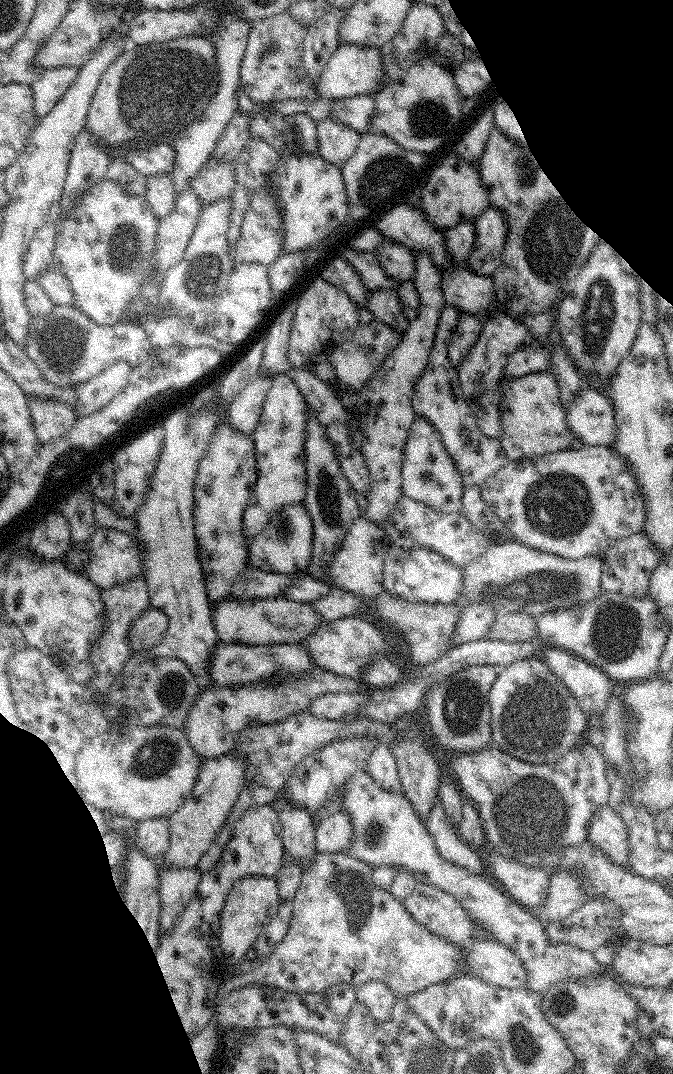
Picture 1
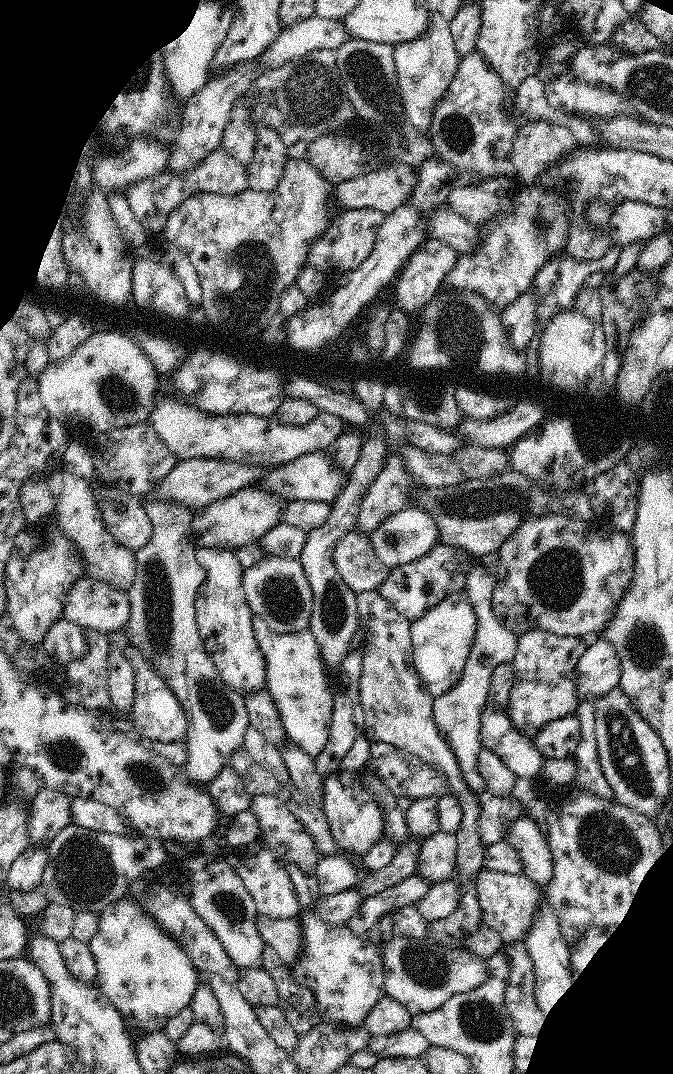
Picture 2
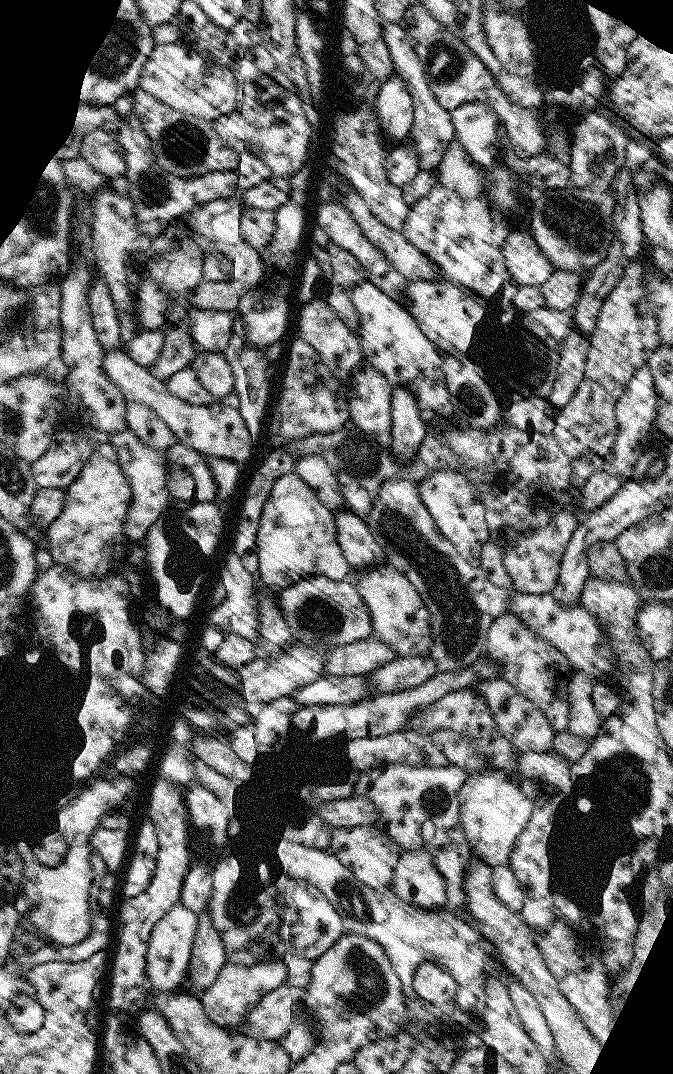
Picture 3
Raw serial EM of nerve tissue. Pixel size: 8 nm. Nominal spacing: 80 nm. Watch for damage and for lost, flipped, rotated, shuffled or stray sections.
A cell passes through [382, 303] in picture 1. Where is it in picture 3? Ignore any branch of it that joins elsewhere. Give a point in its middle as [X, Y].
[215, 373]

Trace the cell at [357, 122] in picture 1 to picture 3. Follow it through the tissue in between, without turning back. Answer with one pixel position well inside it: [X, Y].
[270, 195]

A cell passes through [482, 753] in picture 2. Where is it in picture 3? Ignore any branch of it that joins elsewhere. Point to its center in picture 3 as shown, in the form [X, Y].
[144, 422]

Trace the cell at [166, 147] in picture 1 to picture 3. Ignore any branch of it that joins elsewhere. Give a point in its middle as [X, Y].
[403, 162]

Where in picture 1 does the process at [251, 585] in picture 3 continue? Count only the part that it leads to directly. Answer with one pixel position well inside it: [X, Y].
[378, 420]

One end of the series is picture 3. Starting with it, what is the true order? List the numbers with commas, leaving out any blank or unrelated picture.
3, 2, 1

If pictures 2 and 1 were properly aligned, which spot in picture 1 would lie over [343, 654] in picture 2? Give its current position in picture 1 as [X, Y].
[330, 472]

